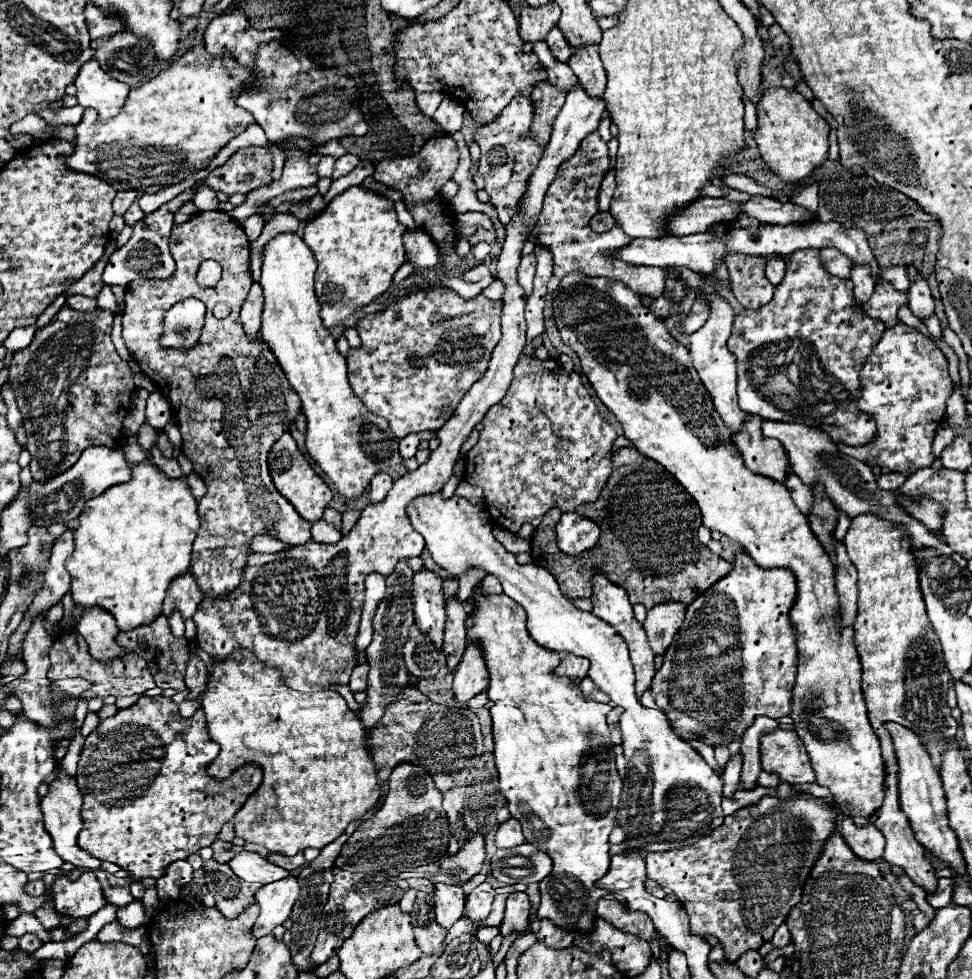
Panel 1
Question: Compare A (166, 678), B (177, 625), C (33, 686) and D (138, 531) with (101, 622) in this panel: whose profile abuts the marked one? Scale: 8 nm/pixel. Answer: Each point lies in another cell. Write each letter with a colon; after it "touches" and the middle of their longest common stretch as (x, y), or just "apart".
A: touches (119, 643)
B: apart
C: apart
D: touches (108, 612)

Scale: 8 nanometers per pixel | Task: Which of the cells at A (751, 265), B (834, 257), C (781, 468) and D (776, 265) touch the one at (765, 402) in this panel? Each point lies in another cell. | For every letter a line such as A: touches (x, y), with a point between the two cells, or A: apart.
A: touches (764, 305)
B: touches (828, 269)
C: touches (755, 414)
D: touches (781, 280)

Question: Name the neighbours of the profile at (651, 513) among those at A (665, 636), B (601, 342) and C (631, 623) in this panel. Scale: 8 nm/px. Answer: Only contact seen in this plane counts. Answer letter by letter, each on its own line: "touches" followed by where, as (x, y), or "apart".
A: touches (668, 602)
B: touches (674, 478)
C: touches (610, 582)

